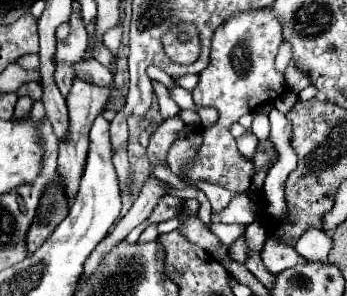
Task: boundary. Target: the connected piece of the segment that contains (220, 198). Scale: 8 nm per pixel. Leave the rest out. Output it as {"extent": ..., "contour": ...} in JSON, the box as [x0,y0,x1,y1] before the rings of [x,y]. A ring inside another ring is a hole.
{"extent":[182,179,236,215],"contour":[[[182,179],[182,181],[188,181],[188,183],[200,187],[200,189],[206,193],[206,197],[208,197],[210,203],[212,203],[212,213],[214,213],[214,215],[220,213],[224,207],[228,207],[228,203],[236,197],[236,193],[230,193],[230,191],[218,187],[218,185],[208,185],[206,181],[192,181],[192,179]]]}

